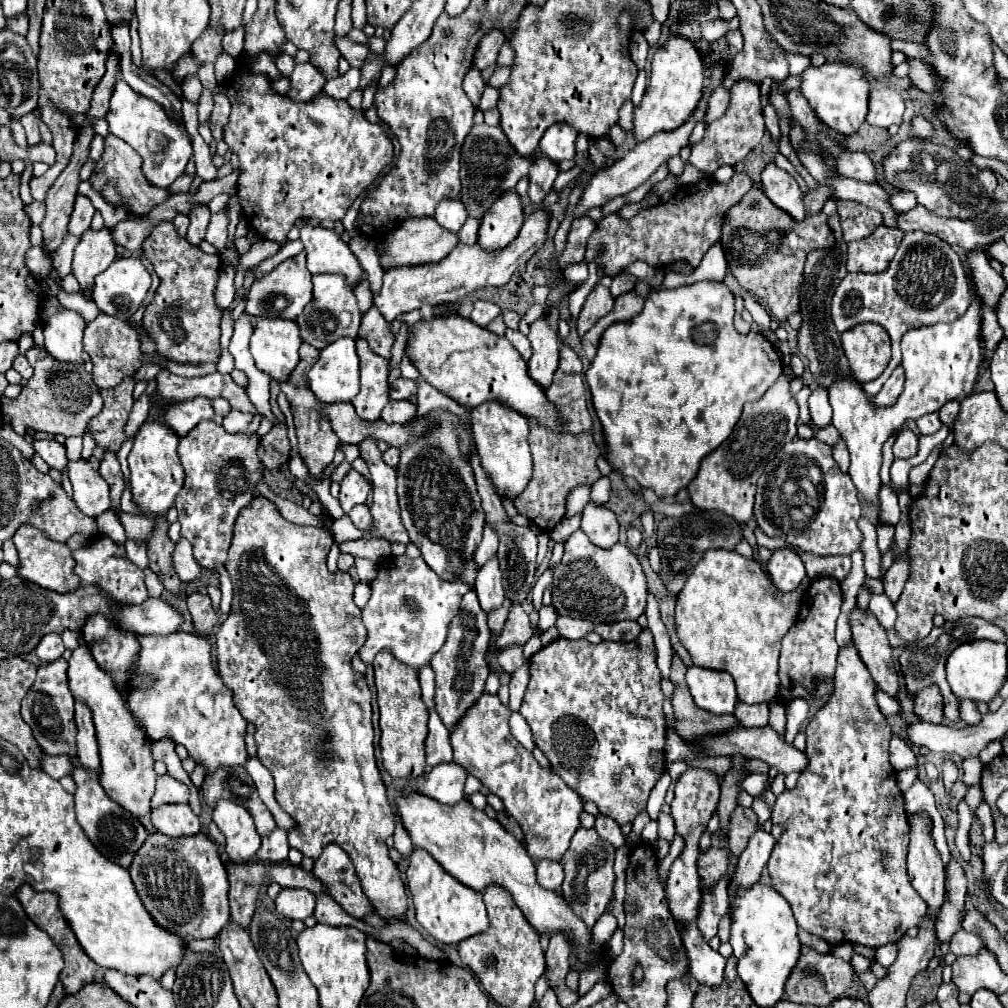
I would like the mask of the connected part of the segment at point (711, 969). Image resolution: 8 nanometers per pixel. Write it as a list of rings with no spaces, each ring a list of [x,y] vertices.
[[[693,922],[687,930],[683,930],[683,944],[689,956],[689,972],[691,976],[703,984],[717,988],[725,980],[725,964],[727,960],[715,952],[699,934],[697,924]]]

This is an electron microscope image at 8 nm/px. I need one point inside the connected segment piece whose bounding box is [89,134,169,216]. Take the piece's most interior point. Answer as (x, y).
(121, 166)

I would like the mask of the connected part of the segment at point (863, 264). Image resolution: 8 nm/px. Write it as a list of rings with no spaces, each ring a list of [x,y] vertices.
[[[881,224],[873,230],[871,236],[857,240],[857,242],[849,242],[847,244],[847,270],[849,272],[885,270],[891,264],[903,236],[905,236],[903,230]]]

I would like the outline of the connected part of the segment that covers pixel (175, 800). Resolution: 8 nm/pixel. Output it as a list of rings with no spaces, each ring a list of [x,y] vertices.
[[[157,776],[157,790],[151,798],[151,806],[161,804],[187,804],[189,802],[189,786],[175,780],[173,776]]]

